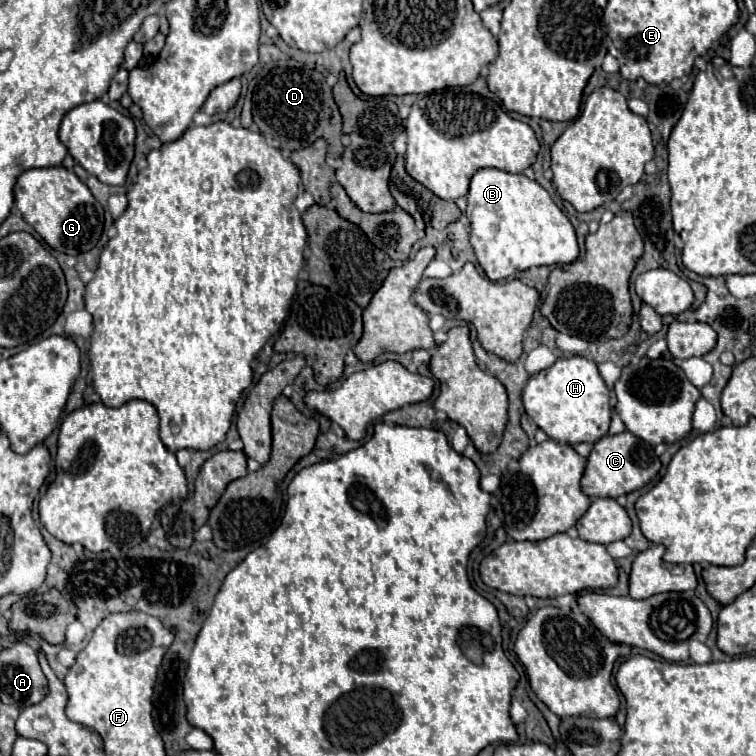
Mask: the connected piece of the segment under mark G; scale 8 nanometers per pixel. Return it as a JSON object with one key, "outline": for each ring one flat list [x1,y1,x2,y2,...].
{"outline":[[64,166,54,168,32,168,20,174,14,186,16,206,24,220,40,234,40,238,54,250,68,256,78,256,96,246,104,226,104,208,88,186]]}

